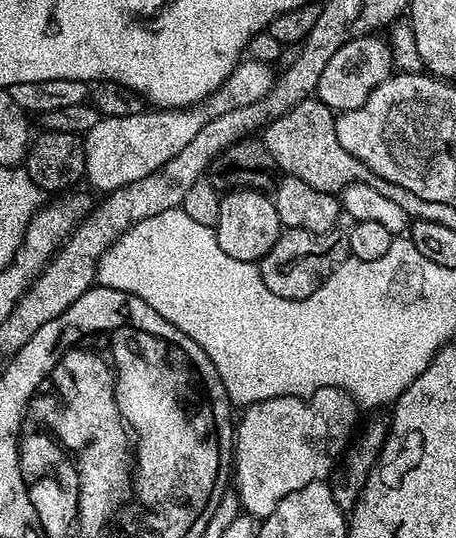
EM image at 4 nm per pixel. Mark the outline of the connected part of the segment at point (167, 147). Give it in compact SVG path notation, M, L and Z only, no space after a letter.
M239 61L233 72L218 85L218 89L197 106L184 106L181 110L146 108L136 116L99 117L96 128L84 136L85 181L90 181L101 192L109 192L124 188L124 184L144 180L144 176L152 176L160 164L168 164L176 152L180 152L200 133L204 124L216 120L216 116L224 116L224 112L232 112L232 108L244 108L244 104L256 104L256 100L268 96L274 86L275 72L262 62L246 61Z

